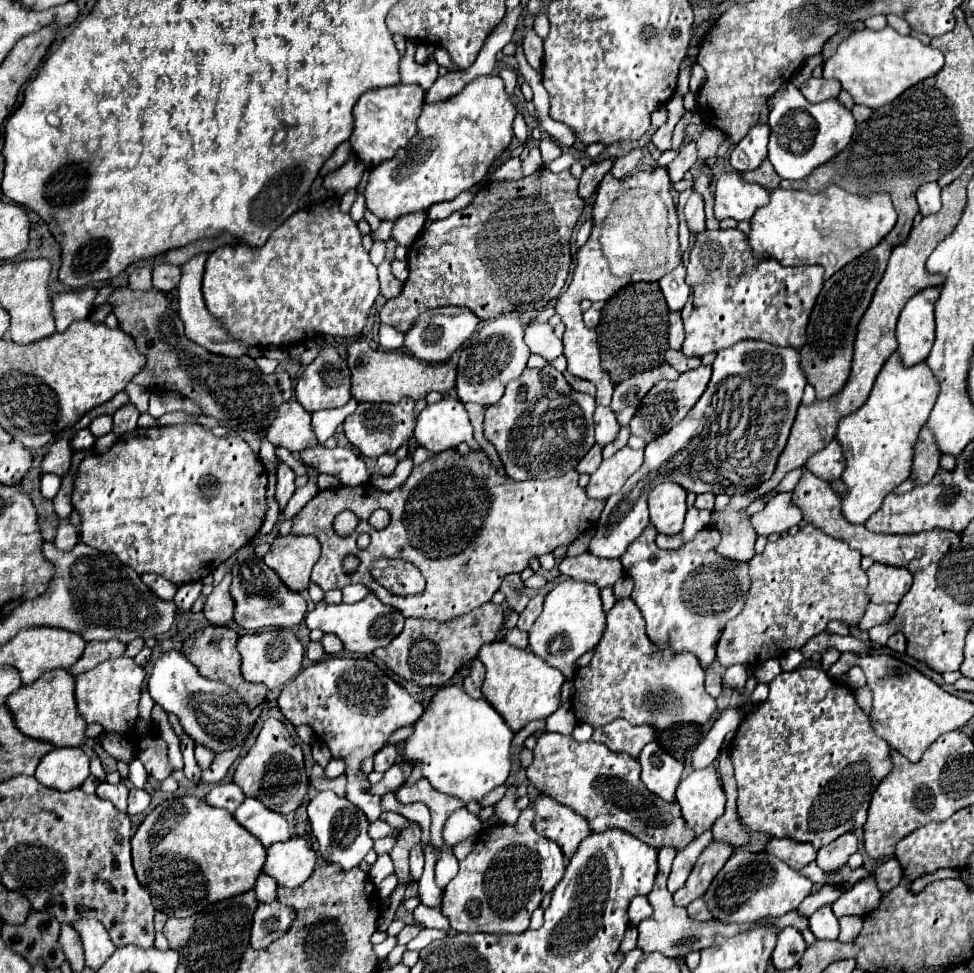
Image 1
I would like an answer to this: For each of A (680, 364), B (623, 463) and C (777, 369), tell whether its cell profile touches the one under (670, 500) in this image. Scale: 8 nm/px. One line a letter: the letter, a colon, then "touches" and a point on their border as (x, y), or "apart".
A: apart
B: apart
C: touches (657, 484)

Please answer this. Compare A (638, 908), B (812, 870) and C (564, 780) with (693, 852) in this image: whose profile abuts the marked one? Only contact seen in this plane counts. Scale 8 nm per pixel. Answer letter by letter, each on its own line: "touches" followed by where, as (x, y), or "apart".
A: apart
B: apart
C: touches (687, 846)

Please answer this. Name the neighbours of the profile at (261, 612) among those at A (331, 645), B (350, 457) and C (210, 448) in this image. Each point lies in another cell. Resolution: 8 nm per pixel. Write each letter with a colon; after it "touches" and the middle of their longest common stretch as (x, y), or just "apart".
A: apart
B: apart
C: touches (243, 546)

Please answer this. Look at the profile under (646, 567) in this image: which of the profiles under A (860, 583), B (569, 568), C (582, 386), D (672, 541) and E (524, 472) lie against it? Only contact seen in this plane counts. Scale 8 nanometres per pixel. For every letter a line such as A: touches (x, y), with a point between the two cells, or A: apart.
A: touches (738, 613)
B: touches (622, 566)
C: apart
D: touches (666, 549)
E: apart

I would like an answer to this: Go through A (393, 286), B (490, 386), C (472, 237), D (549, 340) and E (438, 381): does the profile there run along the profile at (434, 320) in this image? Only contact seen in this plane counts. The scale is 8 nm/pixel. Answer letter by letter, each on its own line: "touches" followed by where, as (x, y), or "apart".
A: apart
B: touches (469, 338)
C: touches (445, 306)
D: apart
E: touches (422, 360)

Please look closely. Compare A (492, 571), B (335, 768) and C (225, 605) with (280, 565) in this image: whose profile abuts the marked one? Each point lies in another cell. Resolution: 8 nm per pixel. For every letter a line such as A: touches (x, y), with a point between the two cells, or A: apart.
A: touches (320, 548)
B: apart
C: apart

